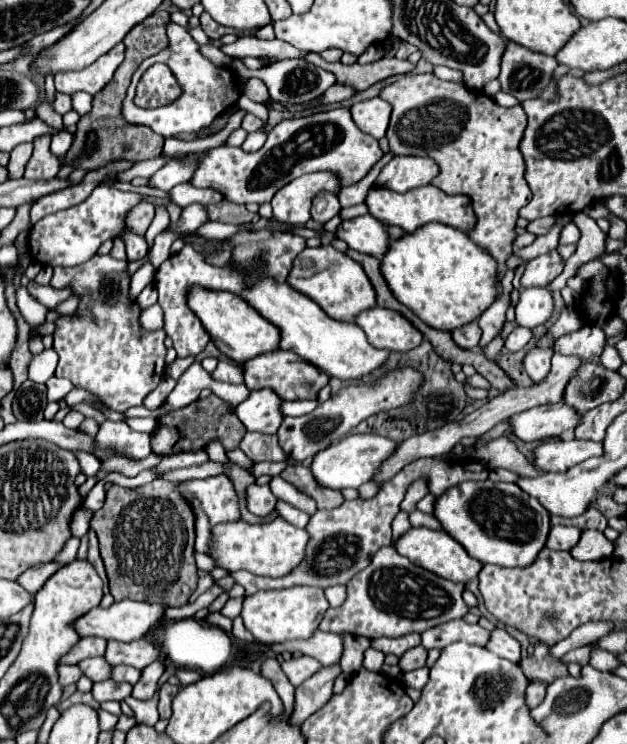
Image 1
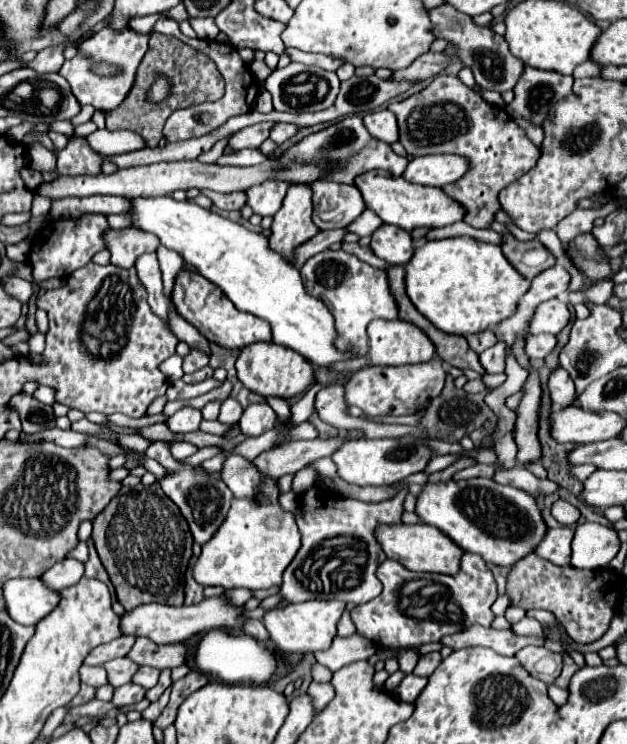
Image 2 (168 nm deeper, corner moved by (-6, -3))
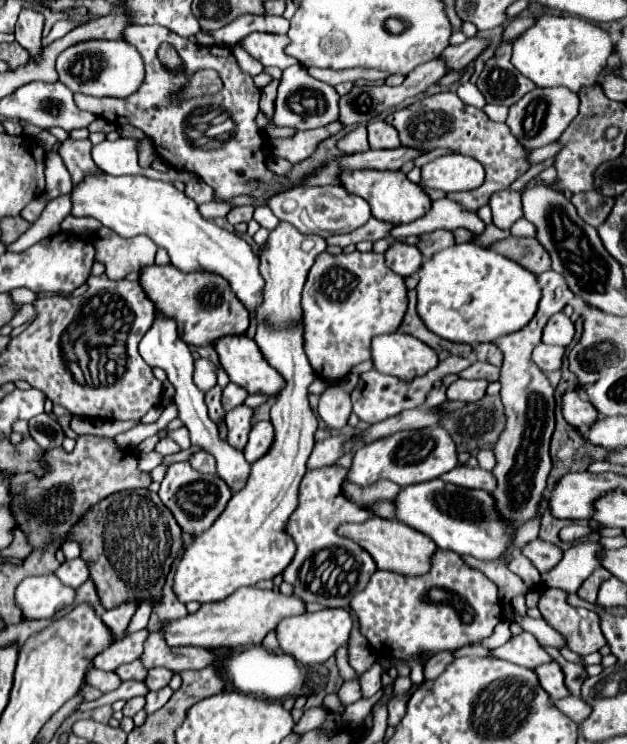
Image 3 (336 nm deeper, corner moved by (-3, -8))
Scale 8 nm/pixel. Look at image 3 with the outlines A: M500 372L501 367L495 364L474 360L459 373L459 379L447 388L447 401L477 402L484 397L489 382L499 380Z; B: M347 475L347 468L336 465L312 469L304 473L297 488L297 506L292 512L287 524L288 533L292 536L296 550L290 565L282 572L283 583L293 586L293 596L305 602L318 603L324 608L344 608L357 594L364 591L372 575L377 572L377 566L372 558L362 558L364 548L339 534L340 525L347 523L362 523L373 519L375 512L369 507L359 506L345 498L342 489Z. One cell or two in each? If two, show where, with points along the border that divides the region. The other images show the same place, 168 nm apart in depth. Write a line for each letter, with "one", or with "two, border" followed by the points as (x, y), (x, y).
A: two, border (459, 378), (482, 378), (488, 382)
B: one

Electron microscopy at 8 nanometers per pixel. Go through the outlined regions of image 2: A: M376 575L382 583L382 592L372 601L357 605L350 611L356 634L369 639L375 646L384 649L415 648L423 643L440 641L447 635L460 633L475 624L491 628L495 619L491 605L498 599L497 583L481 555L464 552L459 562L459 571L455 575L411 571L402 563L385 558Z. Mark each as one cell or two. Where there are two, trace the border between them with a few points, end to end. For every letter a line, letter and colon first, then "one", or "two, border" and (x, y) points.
A: one

